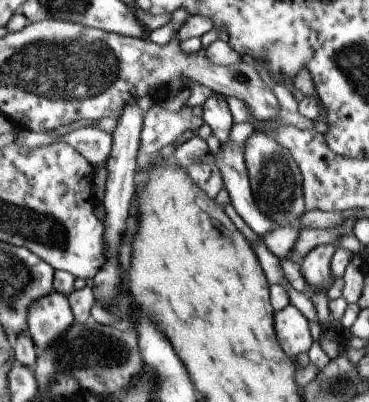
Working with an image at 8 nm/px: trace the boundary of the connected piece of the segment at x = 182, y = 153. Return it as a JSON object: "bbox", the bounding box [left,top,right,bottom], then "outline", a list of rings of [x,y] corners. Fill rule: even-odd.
{"bbox":[173,135,225,198],"outline":[[[187,135],[173,153],[178,168],[186,168],[188,175],[210,197],[217,198],[225,187],[220,166],[209,152],[207,140],[198,135]]]}

